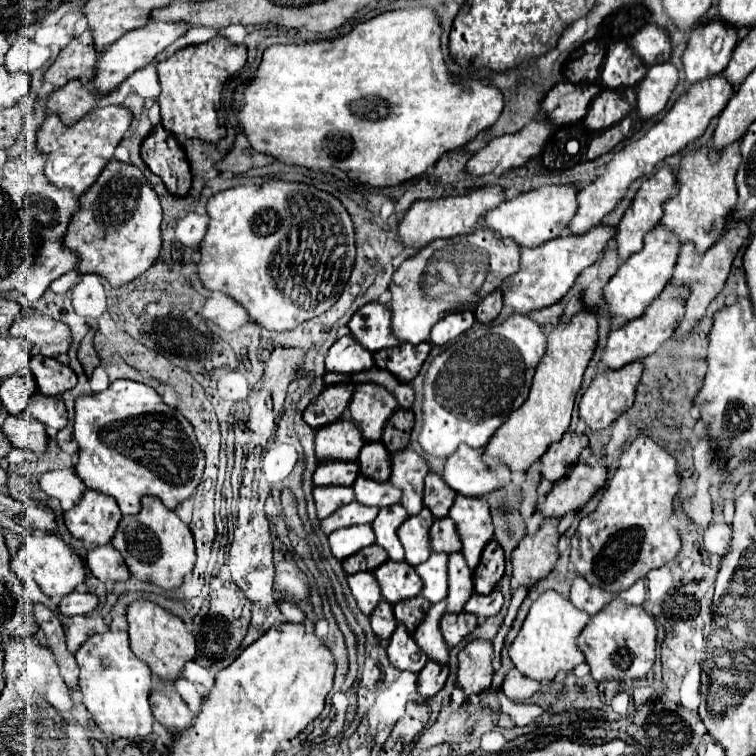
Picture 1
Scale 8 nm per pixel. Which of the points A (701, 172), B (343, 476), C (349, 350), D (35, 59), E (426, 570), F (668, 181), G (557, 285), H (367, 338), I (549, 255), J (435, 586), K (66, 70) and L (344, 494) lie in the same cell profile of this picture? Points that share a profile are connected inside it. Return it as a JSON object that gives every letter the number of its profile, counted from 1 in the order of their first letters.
{"A":1,"B":2,"C":3,"D":4,"E":5,"F":6,"G":7,"H":8,"I":7,"J":5,"K":9,"L":10}

